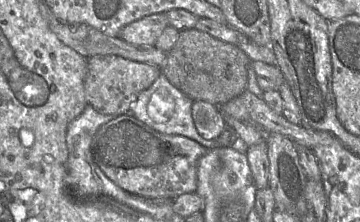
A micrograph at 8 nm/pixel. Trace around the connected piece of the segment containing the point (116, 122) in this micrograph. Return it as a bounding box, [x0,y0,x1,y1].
[91,113,208,199]

